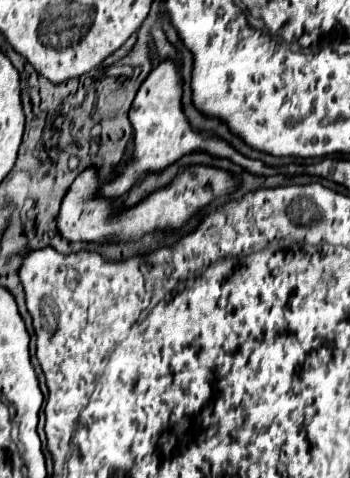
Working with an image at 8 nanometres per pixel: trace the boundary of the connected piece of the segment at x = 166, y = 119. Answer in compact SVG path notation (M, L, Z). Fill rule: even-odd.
M164 60L148 74L148 78L142 82L142 86L134 98L134 104L130 108L130 122L134 126L134 152L132 152L130 160L126 162L126 166L102 186L104 198L110 198L110 200L122 198L134 184L144 180L146 174L152 174L152 172L160 174L164 168L168 168L170 164L174 164L176 160L180 160L182 156L192 154L192 152L206 152L214 158L228 158L250 174L258 174L258 176L276 174L276 168L268 168L260 160L244 158L232 146L228 146L224 140L214 138L214 136L204 136L204 134L190 130L190 124L184 116L180 98L182 98L182 82L178 76L178 68L174 62Z

